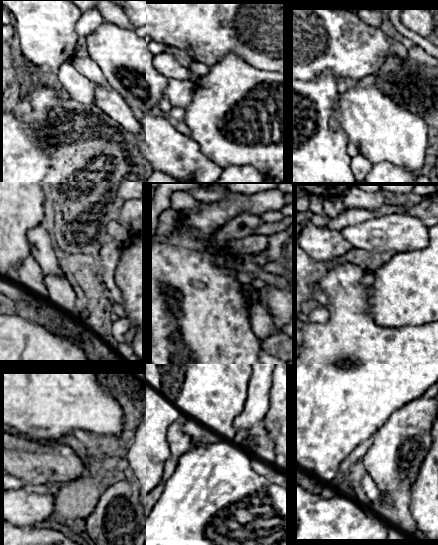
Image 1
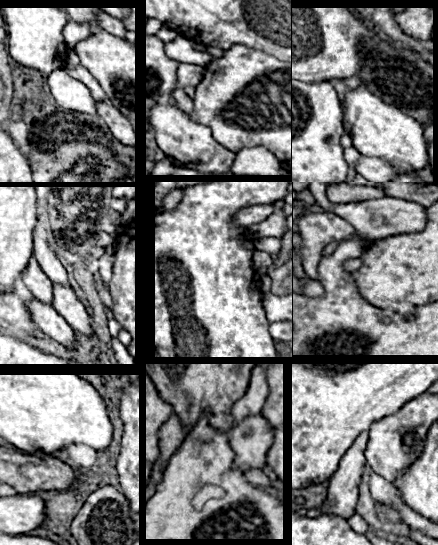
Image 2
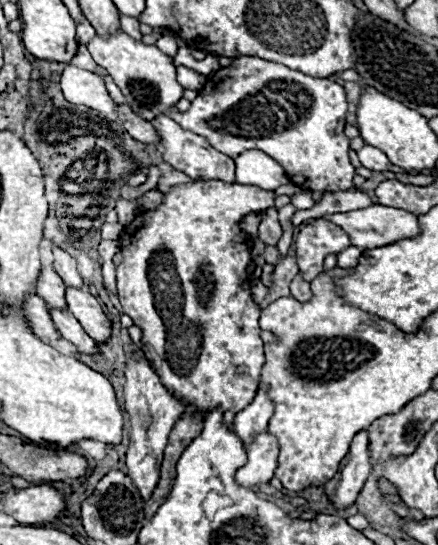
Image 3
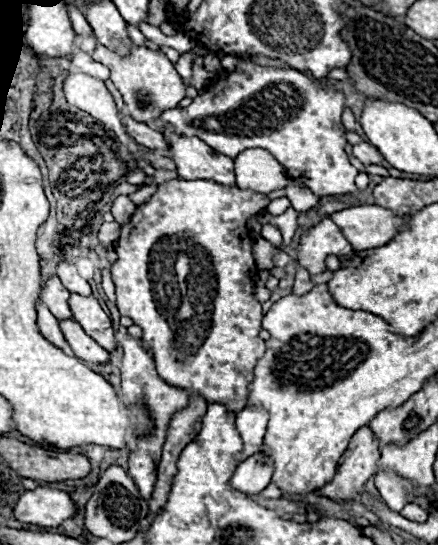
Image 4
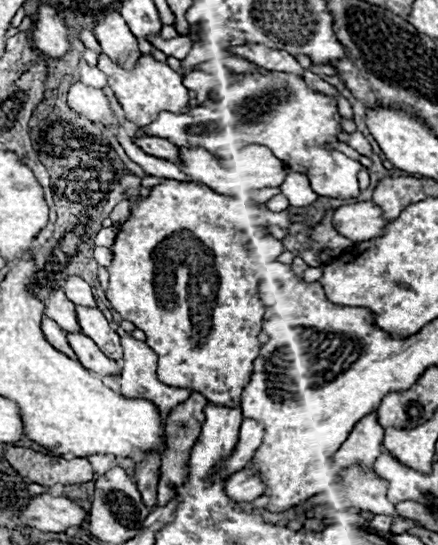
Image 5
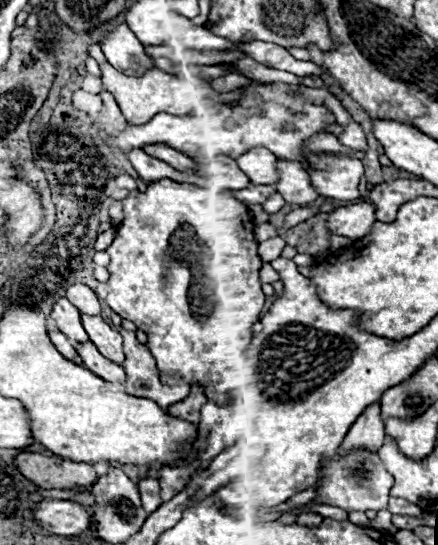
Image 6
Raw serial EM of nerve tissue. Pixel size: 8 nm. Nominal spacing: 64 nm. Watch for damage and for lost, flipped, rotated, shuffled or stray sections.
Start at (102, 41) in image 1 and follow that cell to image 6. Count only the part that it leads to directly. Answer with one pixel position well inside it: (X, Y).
(154, 92)

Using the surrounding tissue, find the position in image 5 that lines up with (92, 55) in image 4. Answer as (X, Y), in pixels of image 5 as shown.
(93, 59)

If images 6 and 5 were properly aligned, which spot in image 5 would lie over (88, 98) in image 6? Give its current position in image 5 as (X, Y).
(88, 96)

